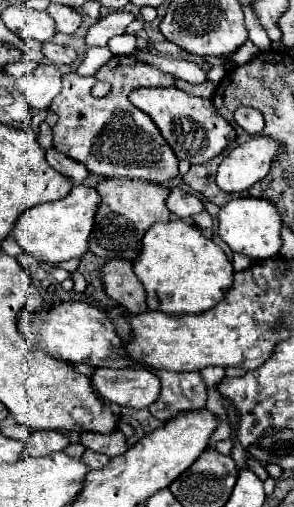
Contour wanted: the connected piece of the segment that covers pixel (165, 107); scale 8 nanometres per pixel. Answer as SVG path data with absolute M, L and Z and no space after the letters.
M138 88L130 92L130 102L152 118L178 160L206 164L216 158L232 138L236 138L234 128L222 116L218 116L210 100L190 96L178 88Z

